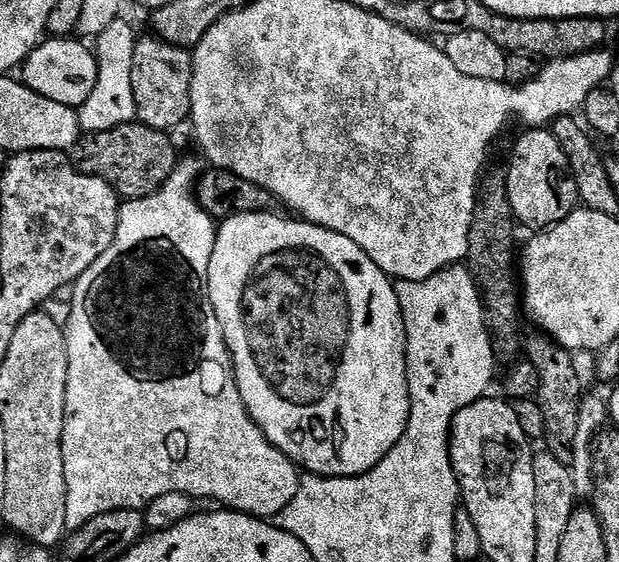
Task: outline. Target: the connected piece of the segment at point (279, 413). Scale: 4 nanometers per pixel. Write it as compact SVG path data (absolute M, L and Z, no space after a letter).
M279 212L260 214L235 214L222 219L218 227L213 256L209 260L207 296L211 299L217 320L221 324L223 343L231 353L231 364L235 371L235 383L241 392L241 400L249 416L261 428L261 432L290 458L296 467L308 474L320 474L326 478L352 478L369 472L395 447L397 440L407 427L411 401L407 379L407 337L405 320L401 316L401 304L397 300L395 282L387 277L349 236L341 236L329 228L314 226L311 222L282 218Z

